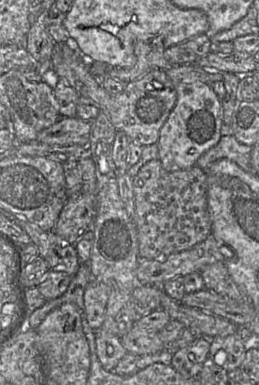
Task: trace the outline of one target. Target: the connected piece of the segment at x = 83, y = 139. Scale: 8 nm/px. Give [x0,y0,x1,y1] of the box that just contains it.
[36,116,92,146]

